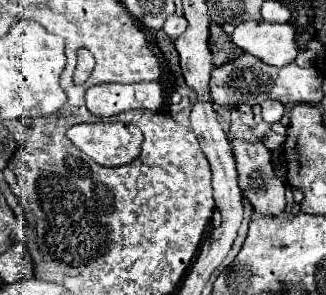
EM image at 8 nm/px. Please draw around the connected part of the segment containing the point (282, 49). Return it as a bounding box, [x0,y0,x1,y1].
[231,21,299,67]

